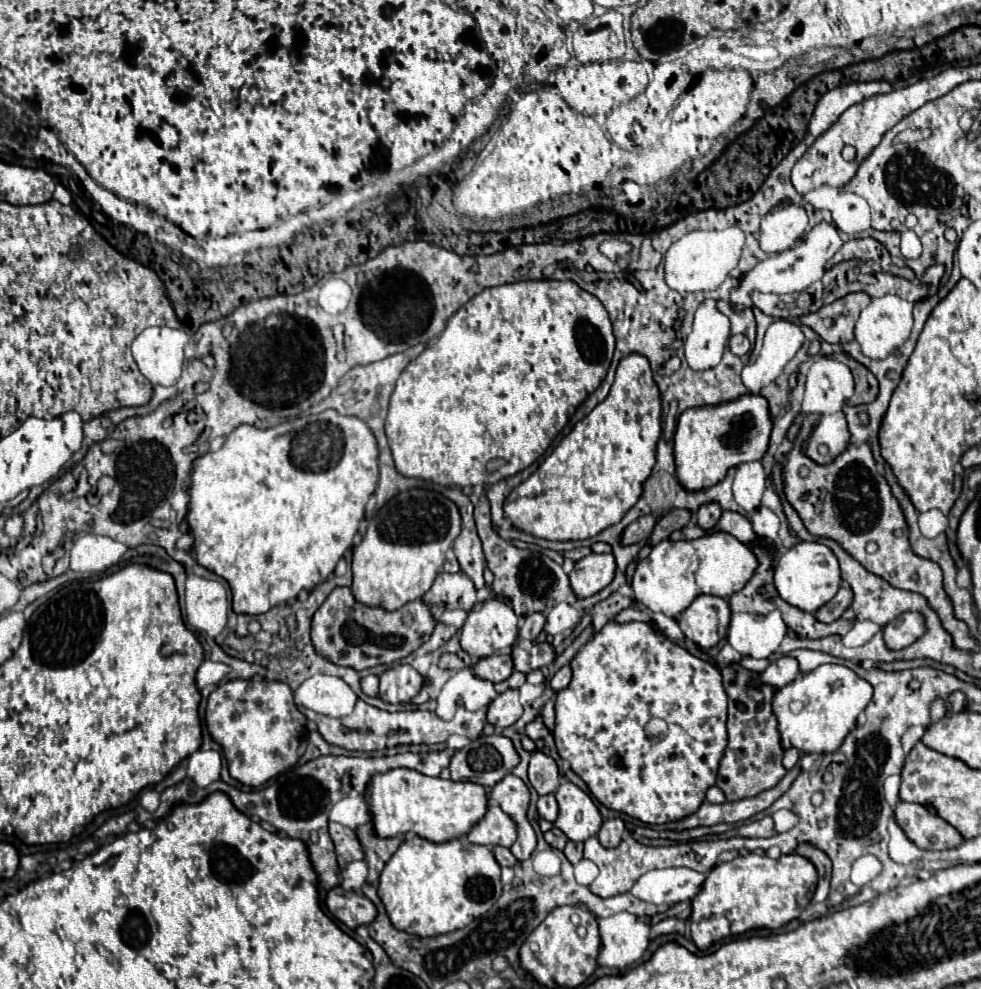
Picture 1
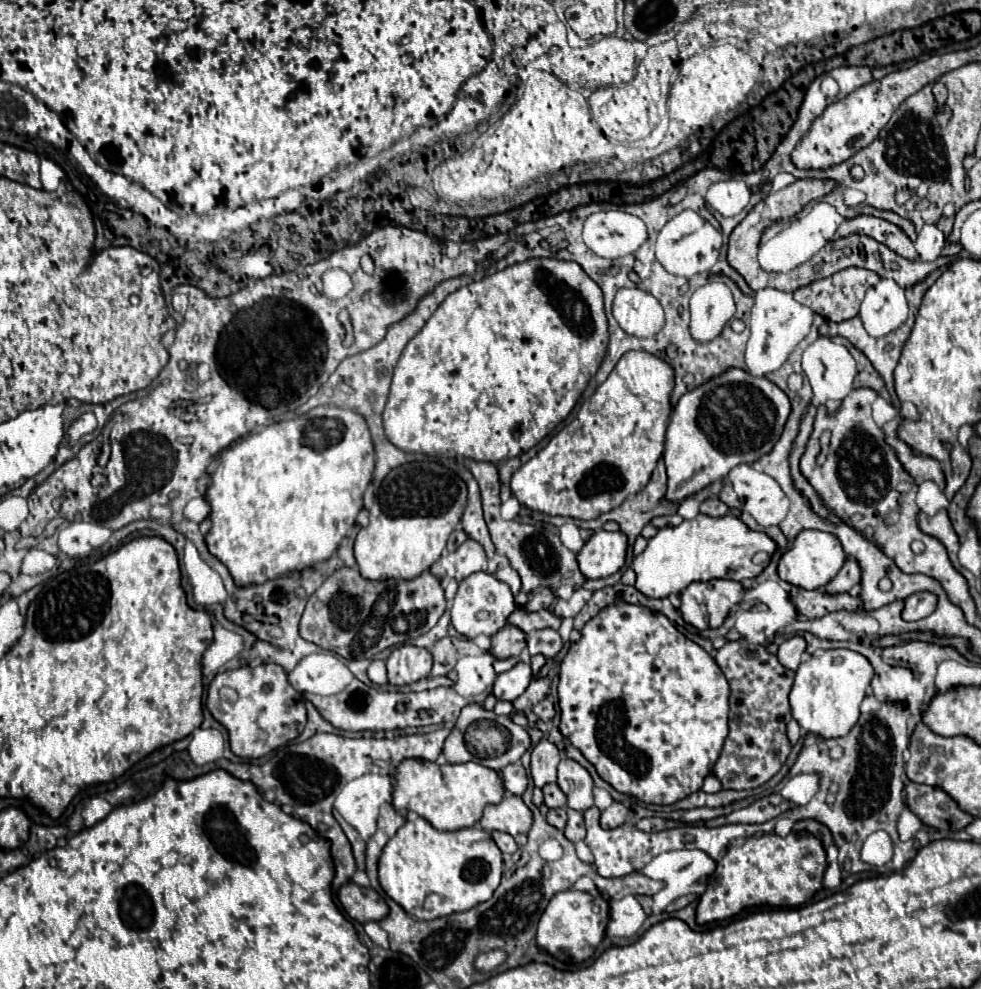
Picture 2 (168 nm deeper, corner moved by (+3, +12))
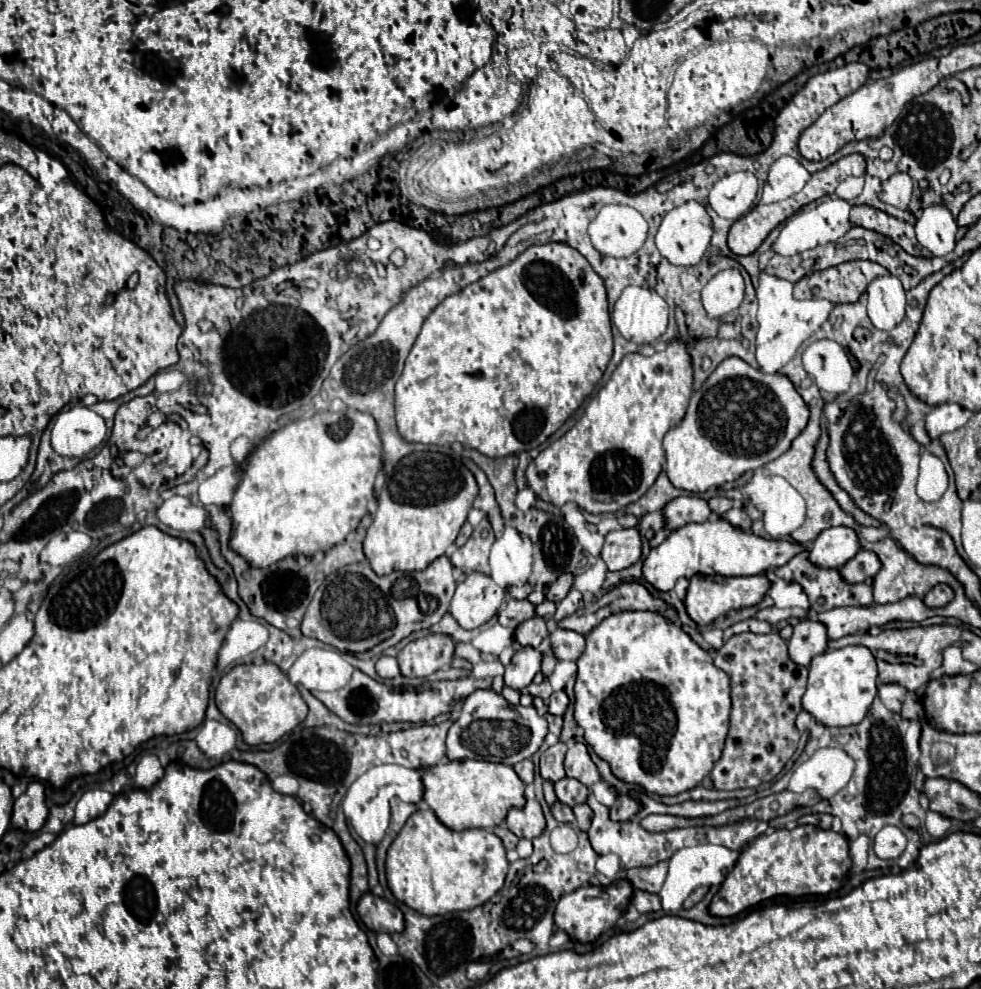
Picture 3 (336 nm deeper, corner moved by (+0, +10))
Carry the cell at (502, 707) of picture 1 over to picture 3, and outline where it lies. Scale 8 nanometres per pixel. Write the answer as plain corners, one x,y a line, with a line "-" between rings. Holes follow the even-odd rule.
524,647
520,649
510,665
506,667
506,673
504,673
504,685
514,689
514,691
522,691
524,687
528,687
534,679
534,675
540,671
540,661
542,661
542,655
532,649
532,647

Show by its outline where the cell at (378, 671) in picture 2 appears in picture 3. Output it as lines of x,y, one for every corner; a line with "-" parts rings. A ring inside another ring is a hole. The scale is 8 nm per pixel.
380,657
376,661
376,673
380,679
388,681
388,679
394,679
400,675
400,669
398,669
398,663
396,663
396,657

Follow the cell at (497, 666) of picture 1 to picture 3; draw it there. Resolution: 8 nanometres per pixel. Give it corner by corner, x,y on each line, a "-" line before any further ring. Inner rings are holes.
542,617
528,619
520,623
514,631
514,641
518,641
522,647
538,647
544,637
548,637
548,629

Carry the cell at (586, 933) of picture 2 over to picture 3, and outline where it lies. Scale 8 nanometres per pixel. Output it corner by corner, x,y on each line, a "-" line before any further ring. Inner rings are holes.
614,881
608,887
600,887
600,885
590,885
586,889
576,889
568,895
564,895
554,911
554,925
558,929
562,929
572,941
580,941
580,943
594,943
596,939
600,939
600,935
608,929
612,929
616,925
616,921
622,917
626,903
630,901
634,889
628,881

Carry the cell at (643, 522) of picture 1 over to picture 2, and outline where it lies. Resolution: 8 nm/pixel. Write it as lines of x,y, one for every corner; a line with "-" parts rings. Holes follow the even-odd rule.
735,367
709,379
705,385
699,385
697,389
685,393
673,409
673,417
665,437
663,459
669,479
667,499
683,501
685,497
699,493
703,487
725,479
733,467
741,463
753,463
759,457
767,455
779,441
789,413
791,401
775,383
771,383
767,377
753,377
751,373

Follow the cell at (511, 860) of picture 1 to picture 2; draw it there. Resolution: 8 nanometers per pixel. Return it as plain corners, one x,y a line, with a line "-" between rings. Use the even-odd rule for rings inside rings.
491,831
491,837
493,837
493,841
497,843
497,847
499,847
503,853
515,853
515,851
517,851
517,843
515,843
515,839
513,839
509,833

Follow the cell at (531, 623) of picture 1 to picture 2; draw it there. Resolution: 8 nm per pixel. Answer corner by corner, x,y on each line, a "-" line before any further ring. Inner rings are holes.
539,589
539,591
531,593
531,599
529,599
529,603
525,605
525,609
527,609
527,611
549,609
553,601
555,601
555,593
553,593
553,589

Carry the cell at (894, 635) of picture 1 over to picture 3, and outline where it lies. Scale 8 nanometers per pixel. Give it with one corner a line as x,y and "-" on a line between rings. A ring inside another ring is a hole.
936,585
924,595
922,601
924,601
926,607
934,609
934,607
944,607
946,603
950,603
952,597
954,597
954,593
952,593
952,589
948,585

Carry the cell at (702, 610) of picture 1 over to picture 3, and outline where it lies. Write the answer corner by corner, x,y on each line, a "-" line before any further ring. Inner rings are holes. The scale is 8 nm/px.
696,575
690,579
690,587
684,599
686,611
690,615
690,619
698,625
698,627
706,627
710,623
714,623
720,615
726,615
732,609
744,609
750,605
756,605
768,591
770,581
764,575
754,575
754,577
704,577
704,575

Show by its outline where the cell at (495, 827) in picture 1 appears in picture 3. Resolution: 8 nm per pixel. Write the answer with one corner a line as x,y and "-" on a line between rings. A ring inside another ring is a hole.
532,793
526,795
524,807
508,811
508,815
506,815
506,827
516,837
526,837
526,839
534,839
536,835
540,835
544,831
546,821
544,821
540,803
536,801
536,797

